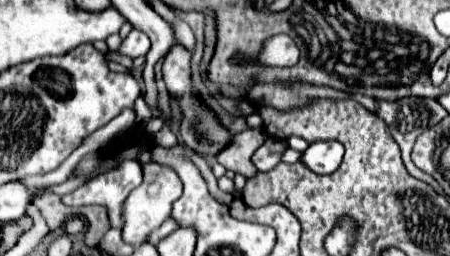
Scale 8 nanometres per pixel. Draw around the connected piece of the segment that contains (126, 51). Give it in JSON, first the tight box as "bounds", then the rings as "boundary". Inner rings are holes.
{"bounds":[120,27,150,57],"boundary":[[[132,27],[130,31],[130,37],[126,37],[120,45],[120,53],[122,55],[128,55],[128,57],[140,57],[140,55],[146,55],[150,49],[150,39],[146,33],[142,33],[140,29]]]}

